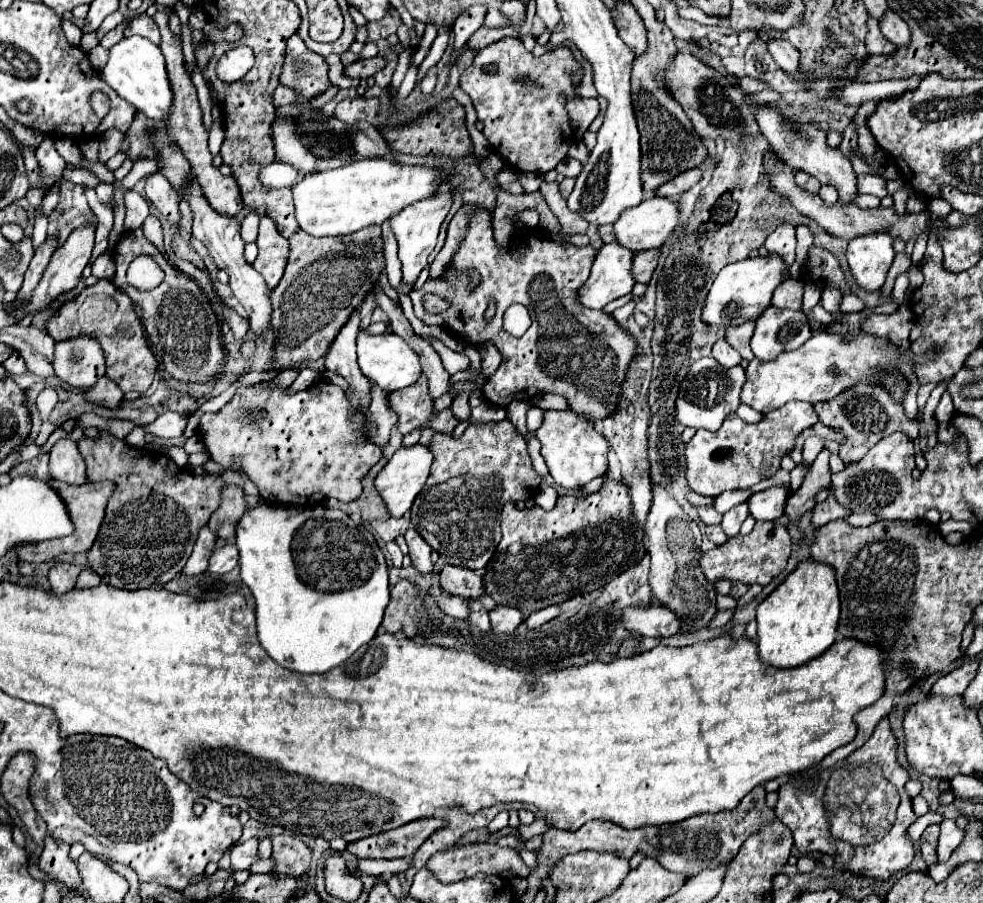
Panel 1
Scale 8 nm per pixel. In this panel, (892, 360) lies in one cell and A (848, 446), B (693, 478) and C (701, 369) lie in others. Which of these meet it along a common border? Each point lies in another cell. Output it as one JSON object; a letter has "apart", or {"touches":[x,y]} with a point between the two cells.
{"A":{"touches":[856,385]},"B":{"touches":[788,402]},"C":{"touches":[743,386]}}

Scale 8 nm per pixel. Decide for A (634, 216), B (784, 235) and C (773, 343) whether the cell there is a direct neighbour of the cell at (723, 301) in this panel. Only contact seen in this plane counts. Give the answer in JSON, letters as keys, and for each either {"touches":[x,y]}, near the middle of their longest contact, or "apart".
{"A":"apart","B":{"touches":[781,256]},"C":{"touches":[762,312]}}

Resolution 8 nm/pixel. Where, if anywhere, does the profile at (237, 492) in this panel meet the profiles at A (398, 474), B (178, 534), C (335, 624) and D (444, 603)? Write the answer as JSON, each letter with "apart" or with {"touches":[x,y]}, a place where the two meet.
{"A":"apart","B":{"touches":[219,503]},"C":{"touches":[239,521]},"D":"apart"}

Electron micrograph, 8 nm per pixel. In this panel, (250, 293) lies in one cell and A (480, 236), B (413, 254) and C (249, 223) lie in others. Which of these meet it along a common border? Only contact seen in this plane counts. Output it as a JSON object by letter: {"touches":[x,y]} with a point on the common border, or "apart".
{"A":"apart","B":"apart","C":{"touches":[241,235]}}

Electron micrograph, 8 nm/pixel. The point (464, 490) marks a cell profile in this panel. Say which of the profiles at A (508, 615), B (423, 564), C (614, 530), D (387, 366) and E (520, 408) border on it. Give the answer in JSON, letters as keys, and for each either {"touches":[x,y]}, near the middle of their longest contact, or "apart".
{"A":"apart","B":{"touches":[421,537]},"C":{"touches":[500,530]},"D":"apart","E":{"touches":[516,428]}}

